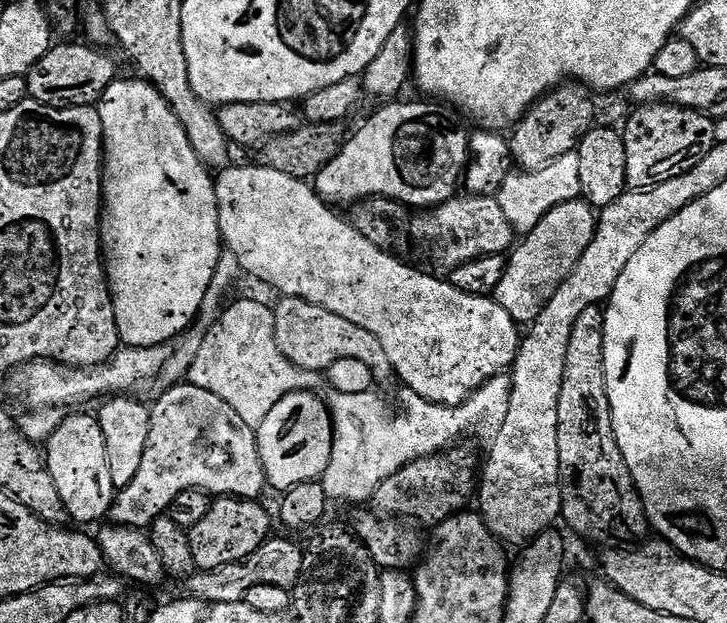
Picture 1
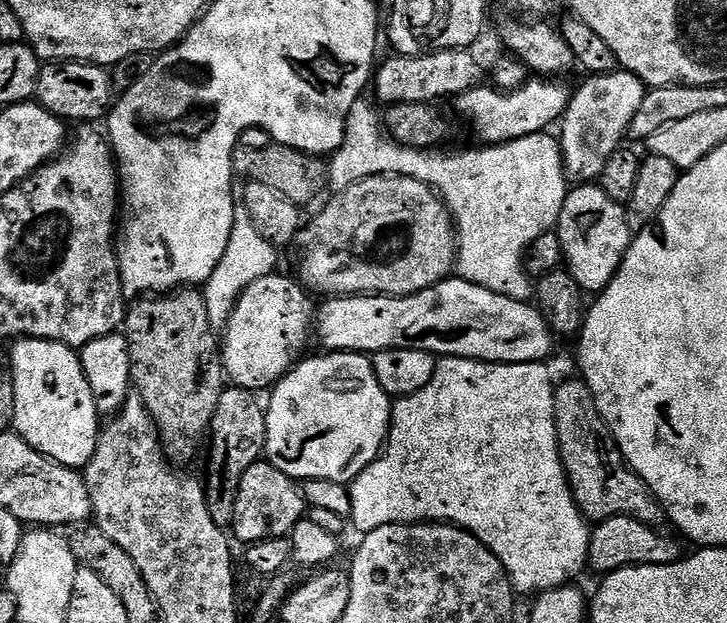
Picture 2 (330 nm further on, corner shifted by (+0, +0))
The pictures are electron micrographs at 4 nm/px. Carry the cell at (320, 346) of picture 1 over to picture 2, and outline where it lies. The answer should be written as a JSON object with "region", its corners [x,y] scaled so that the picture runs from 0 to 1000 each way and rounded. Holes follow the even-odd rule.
{"region":[[[385,441],[362,443],[355,446],[355,453],[344,453],[344,459],[336,462],[327,485],[319,493],[319,502],[315,504],[314,517],[305,528],[305,544],[300,552],[300,576],[309,605],[323,621],[340,623],[348,632],[356,631],[356,623],[367,624],[378,618],[380,612],[402,596],[404,586],[414,576],[413,563],[417,562],[424,539],[426,546],[426,535],[432,526],[431,477],[421,467],[417,454],[409,453],[400,441],[399,445]]]}

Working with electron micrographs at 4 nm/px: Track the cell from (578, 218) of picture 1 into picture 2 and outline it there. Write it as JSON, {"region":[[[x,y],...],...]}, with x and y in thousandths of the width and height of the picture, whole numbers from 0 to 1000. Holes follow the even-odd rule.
{"region":[[[809,292],[788,300],[776,319],[768,377],[779,435],[805,470],[824,472],[857,424],[872,374],[864,366],[864,343],[856,329],[839,319],[818,294]]]}

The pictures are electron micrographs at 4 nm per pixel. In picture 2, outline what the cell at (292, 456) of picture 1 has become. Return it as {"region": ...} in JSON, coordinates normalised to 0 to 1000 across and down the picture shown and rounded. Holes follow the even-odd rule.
{"region":[[[451,565],[414,576],[396,602],[380,612],[374,629],[373,661],[363,669],[362,730],[388,761],[400,770],[417,774],[432,767],[448,767],[448,774],[483,778],[503,748],[521,732],[528,708],[534,705],[534,685],[539,676],[541,637],[525,626],[512,592],[510,576],[499,565]]]}

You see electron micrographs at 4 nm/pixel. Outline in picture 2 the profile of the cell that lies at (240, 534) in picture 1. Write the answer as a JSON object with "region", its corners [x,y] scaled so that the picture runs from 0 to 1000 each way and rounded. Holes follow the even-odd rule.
{"region":[[[367,737],[347,738],[333,774],[327,780],[327,799],[322,812],[322,838],[316,854],[331,867],[331,875],[354,873],[362,867],[389,867],[400,862],[404,844],[420,833],[421,811],[409,772],[400,770]]]}

